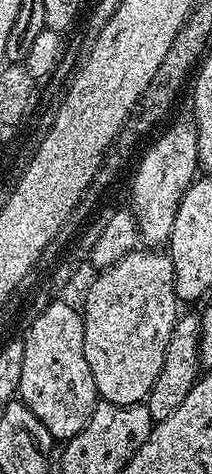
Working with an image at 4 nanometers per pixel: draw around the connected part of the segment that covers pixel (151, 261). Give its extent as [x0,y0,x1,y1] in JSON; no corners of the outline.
[84,247,178,405]

